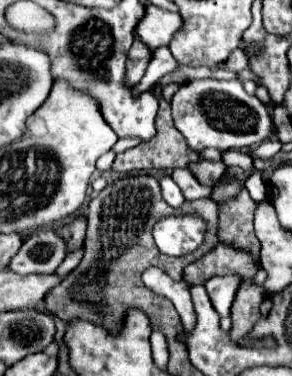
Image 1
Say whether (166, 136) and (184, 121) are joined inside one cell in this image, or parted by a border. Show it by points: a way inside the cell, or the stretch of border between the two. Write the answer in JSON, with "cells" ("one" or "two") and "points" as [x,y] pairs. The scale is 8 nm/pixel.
{"cells":"two","points":[[170,102],[172,119],[176,131],[179,131],[180,135],[184,136],[187,146],[191,148],[192,151],[198,152],[200,154]]}

